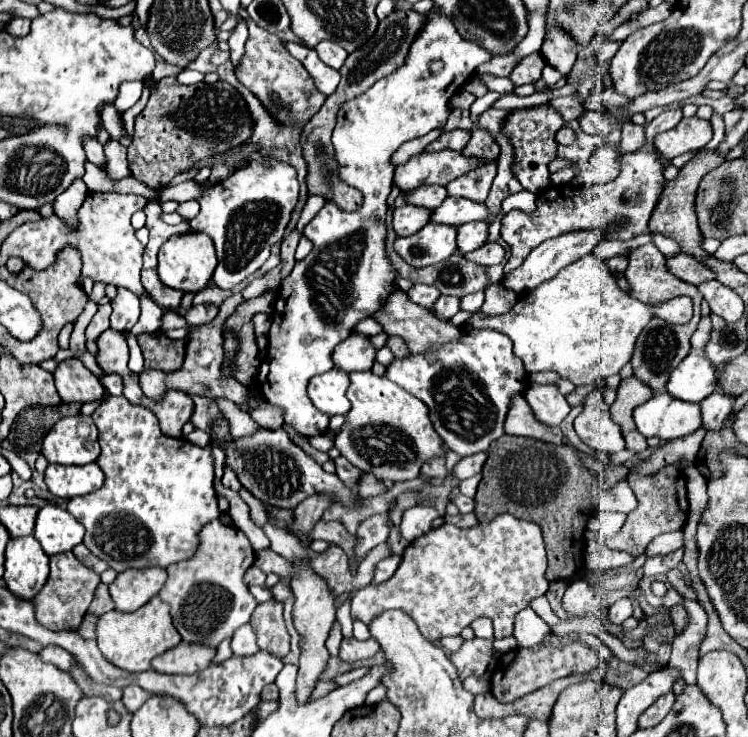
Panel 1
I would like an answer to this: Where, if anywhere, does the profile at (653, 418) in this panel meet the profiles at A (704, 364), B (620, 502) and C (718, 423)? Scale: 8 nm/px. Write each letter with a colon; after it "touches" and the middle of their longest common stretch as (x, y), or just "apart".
A: touches (680, 398)
B: apart
C: touches (700, 414)

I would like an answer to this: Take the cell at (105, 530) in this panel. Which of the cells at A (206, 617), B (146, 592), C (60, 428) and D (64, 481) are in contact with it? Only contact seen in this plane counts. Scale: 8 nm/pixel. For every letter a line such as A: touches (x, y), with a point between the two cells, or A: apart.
A: touches (197, 545)
B: touches (141, 567)
C: touches (98, 436)
D: touches (98, 488)

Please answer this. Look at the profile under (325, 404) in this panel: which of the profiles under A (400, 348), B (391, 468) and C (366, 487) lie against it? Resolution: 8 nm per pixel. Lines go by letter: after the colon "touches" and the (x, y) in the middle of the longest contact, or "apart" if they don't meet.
A: apart
B: touches (347, 396)
C: apart

